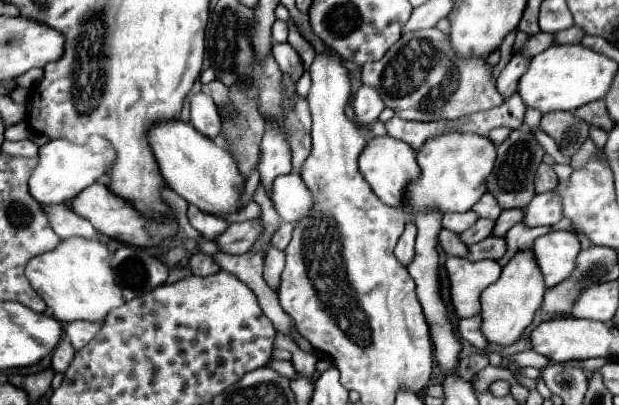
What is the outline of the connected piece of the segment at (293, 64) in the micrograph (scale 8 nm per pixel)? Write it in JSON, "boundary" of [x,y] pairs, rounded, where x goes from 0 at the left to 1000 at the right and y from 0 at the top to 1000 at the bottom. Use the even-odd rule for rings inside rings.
{"boundary":[[[441,109],[441,138],[454,168],[454,178],[460,188],[467,188],[470,198],[483,198],[493,178],[493,163],[489,163],[489,148],[483,143],[483,133],[473,123],[470,109]]]}

